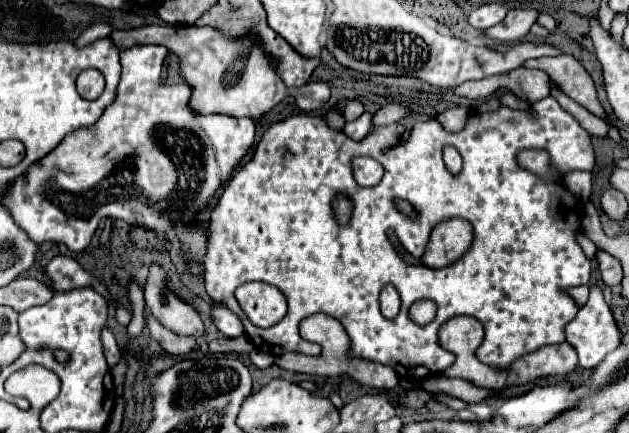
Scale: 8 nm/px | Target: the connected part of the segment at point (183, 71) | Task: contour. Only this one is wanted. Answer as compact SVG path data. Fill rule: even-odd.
M140 26L129 30L113 30L110 34L119 51L136 45L160 45L166 46L172 54L178 56L180 60L180 76L186 84L192 88L190 96L190 112L198 114L214 114L222 112L224 116L234 116L234 118L252 118L252 120L262 120L264 114L272 112L272 108L288 96L288 88L284 82L276 76L274 68L270 66L270 60L266 58L264 50L250 38L242 40L228 40L224 38L218 30L214 28L196 28L196 26Z

